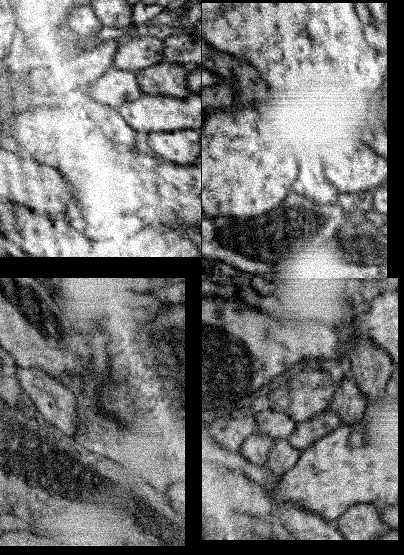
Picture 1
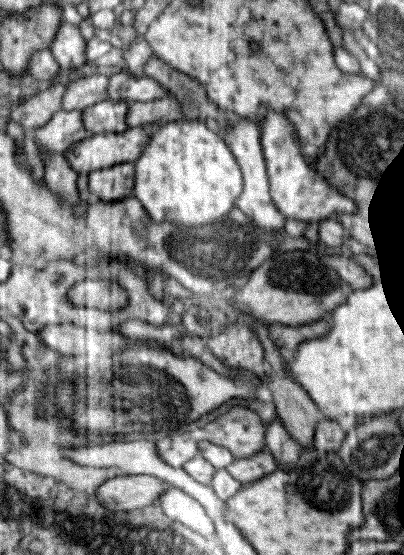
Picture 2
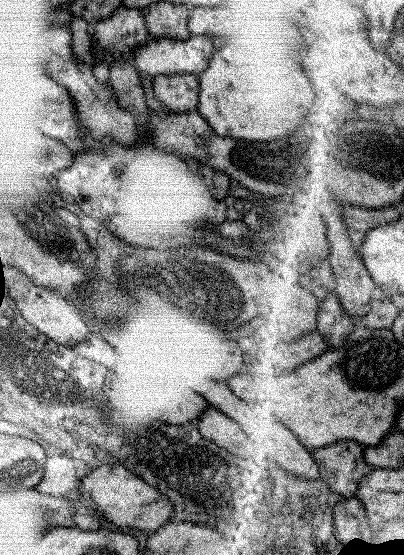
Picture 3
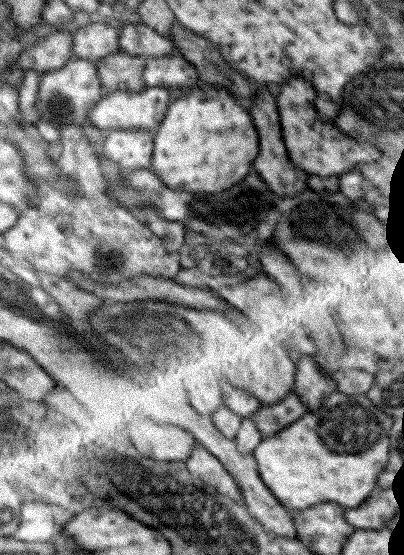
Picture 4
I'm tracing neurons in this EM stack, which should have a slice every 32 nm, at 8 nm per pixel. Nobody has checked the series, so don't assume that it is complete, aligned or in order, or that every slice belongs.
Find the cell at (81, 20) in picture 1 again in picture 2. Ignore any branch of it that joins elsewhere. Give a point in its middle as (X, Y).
(43, 67)

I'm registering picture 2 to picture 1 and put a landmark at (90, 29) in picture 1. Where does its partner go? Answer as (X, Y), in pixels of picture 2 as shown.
(46, 70)

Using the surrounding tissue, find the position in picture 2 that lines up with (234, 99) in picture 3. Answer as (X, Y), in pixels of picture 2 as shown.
(170, 182)

